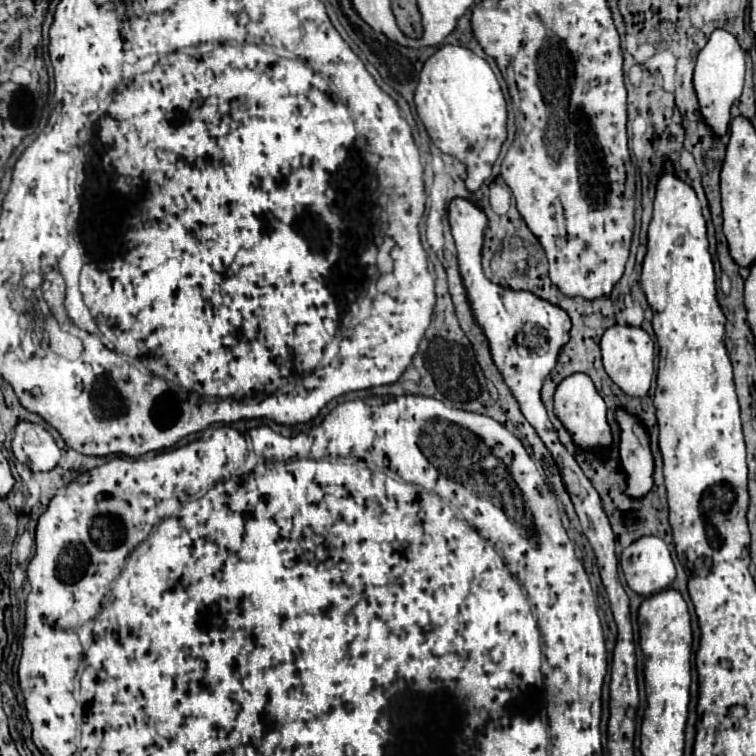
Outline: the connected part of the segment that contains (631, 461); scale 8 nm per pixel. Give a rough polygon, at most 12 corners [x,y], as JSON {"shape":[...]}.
{"shape":[[614,410],[620,426],[620,468],[626,496],[654,486],[646,428],[630,410]]}

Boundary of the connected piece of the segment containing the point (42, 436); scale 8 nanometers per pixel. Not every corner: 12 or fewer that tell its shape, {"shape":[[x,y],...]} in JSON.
{"shape":[[18,422],[12,452],[34,472],[52,470],[60,448],[42,424]]}

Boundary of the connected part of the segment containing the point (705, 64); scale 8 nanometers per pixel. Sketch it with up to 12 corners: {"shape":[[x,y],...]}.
{"shape":[[726,30],[700,50],[694,88],[724,136],[744,84],[744,50]]}

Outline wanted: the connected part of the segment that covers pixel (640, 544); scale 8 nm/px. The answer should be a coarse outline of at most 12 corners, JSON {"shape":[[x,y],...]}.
{"shape":[[642,536],[620,556],[636,594],[668,588],[676,568],[662,538]]}

